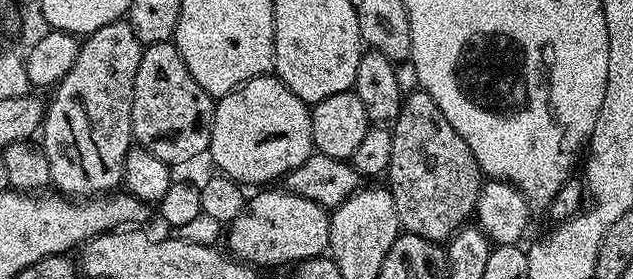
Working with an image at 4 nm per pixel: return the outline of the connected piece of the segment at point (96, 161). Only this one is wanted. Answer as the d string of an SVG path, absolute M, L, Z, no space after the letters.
M119 17L116 22L89 32L81 40L76 65L72 65L72 69L68 69L66 76L53 88L54 96L46 103L46 118L40 128L40 146L48 157L50 182L61 194L67 197L97 197L113 192L121 184L124 157L128 157L134 143L130 106L143 46L136 33L132 33L132 25Z

